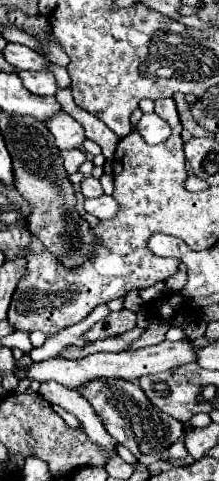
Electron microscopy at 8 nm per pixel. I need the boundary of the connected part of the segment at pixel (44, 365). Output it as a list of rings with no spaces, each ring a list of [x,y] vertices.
[[[189,339],[183,341],[163,341],[159,345],[153,347],[143,347],[137,351],[123,351],[123,353],[95,353],[95,355],[87,355],[83,359],[71,361],[71,359],[61,359],[61,357],[53,357],[47,361],[39,361],[39,363],[31,363],[25,369],[25,379],[33,379],[37,383],[47,383],[47,381],[57,381],[61,383],[65,389],[77,391],[81,389],[85,383],[95,381],[95,379],[125,379],[125,381],[135,381],[141,375],[153,375],[153,373],[161,373],[167,371],[171,367],[179,367],[185,363],[195,361],[195,349],[191,345]]]

